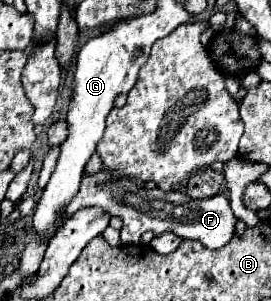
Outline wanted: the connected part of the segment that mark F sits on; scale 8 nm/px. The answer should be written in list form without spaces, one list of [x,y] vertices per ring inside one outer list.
[[[101,169],[95,175],[83,175],[81,189],[77,193],[77,199],[73,199],[65,213],[71,217],[83,207],[99,207],[111,217],[123,219],[121,227],[121,241],[123,243],[139,243],[139,237],[145,231],[153,231],[153,235],[161,235],[165,231],[173,231],[175,235],[183,239],[195,239],[201,241],[209,249],[221,249],[233,239],[237,219],[229,207],[229,201],[225,195],[215,195],[209,199],[191,199],[185,193],[169,191],[161,193],[161,189],[145,189],[139,187],[133,179],[117,175],[113,171]]]

